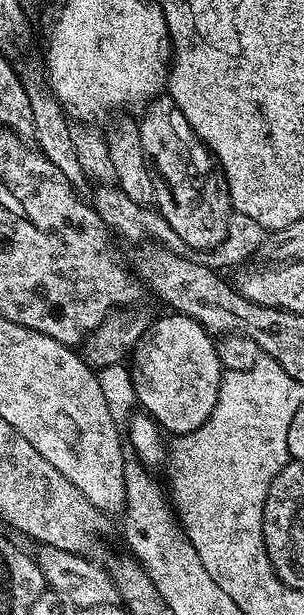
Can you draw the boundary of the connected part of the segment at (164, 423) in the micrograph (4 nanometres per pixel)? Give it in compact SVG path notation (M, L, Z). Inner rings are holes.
M168 313L168 316L160 318L156 323L154 321L131 352L130 370L139 406L165 432L170 431L172 435L190 433L210 418L212 408L215 407L216 395L219 394L222 368L215 340L192 318Z

